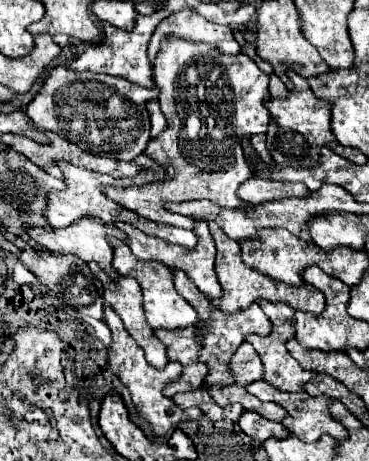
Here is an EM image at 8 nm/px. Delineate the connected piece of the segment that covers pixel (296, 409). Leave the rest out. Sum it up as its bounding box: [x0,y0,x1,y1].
[248,380,348,442]

